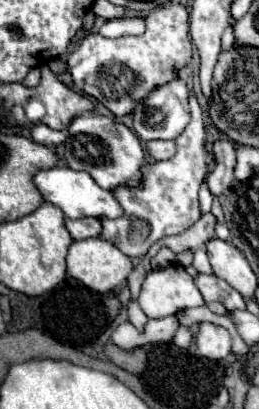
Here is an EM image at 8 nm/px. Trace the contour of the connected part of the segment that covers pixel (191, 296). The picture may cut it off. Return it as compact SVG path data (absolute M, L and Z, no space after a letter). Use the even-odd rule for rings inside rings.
M175 263L165 269L151 271L139 295L139 305L149 319L163 319L177 315L183 309L205 305L193 277Z

